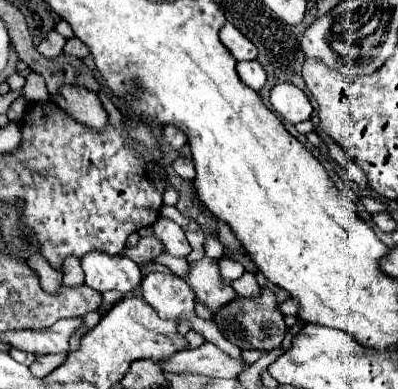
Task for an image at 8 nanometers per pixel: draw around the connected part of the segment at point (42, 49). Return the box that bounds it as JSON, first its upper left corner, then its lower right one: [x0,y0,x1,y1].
[36,31,66,59]

